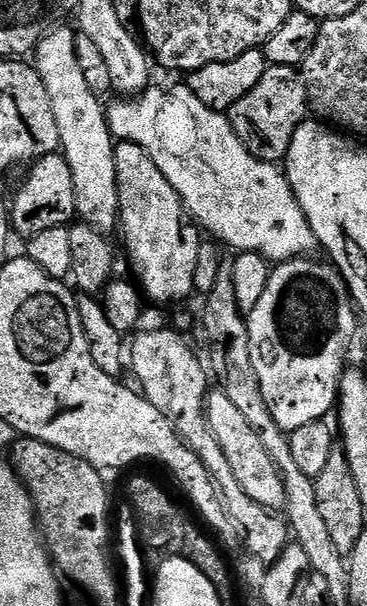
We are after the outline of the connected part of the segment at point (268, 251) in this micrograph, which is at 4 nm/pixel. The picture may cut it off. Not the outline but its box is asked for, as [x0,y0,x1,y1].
[108,86,319,262]

